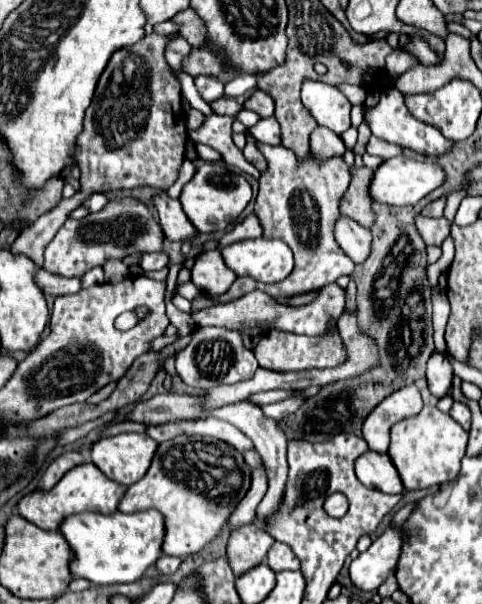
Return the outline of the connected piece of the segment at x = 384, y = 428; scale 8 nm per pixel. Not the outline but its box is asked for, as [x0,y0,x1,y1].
[363,385,423,453]

